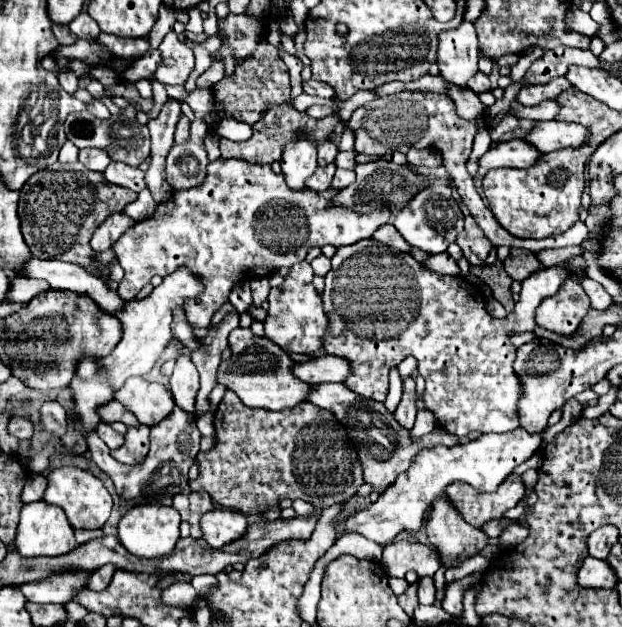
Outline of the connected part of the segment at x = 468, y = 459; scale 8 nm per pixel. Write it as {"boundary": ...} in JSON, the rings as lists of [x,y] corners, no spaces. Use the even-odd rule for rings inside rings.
{"boundary":[[[523,428],[505,434],[483,434],[477,440],[457,446],[437,446],[431,450],[421,450],[413,460],[411,468],[403,472],[367,510],[347,520],[347,532],[359,532],[365,538],[387,544],[399,532],[419,532],[431,510],[431,504],[445,492],[453,482],[465,482],[479,492],[495,492],[497,486],[513,472],[515,466],[531,458],[541,446],[541,434],[529,434]]]}

